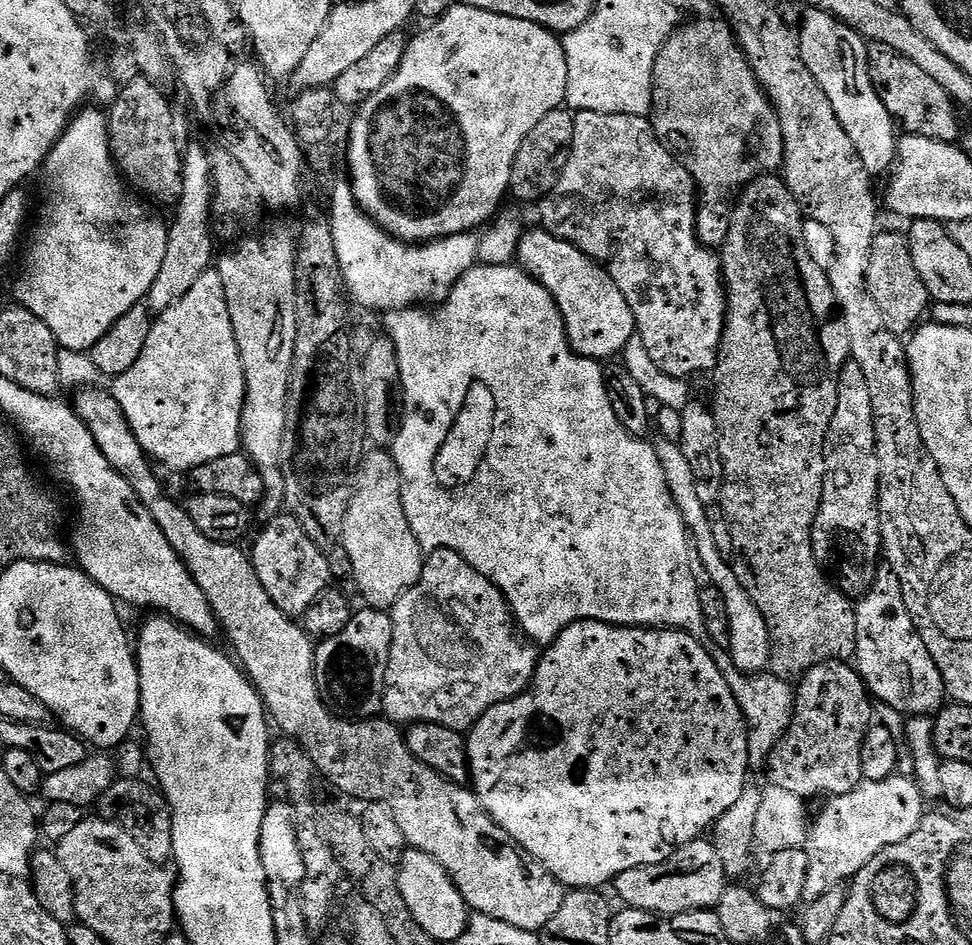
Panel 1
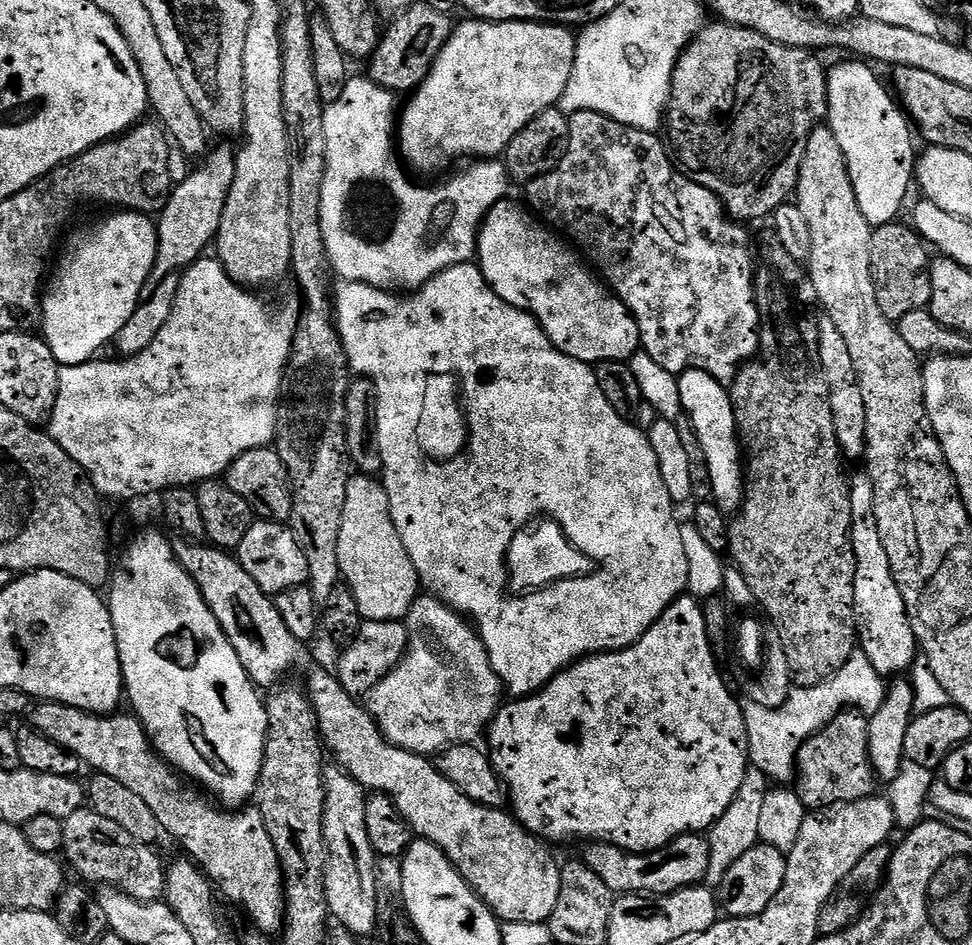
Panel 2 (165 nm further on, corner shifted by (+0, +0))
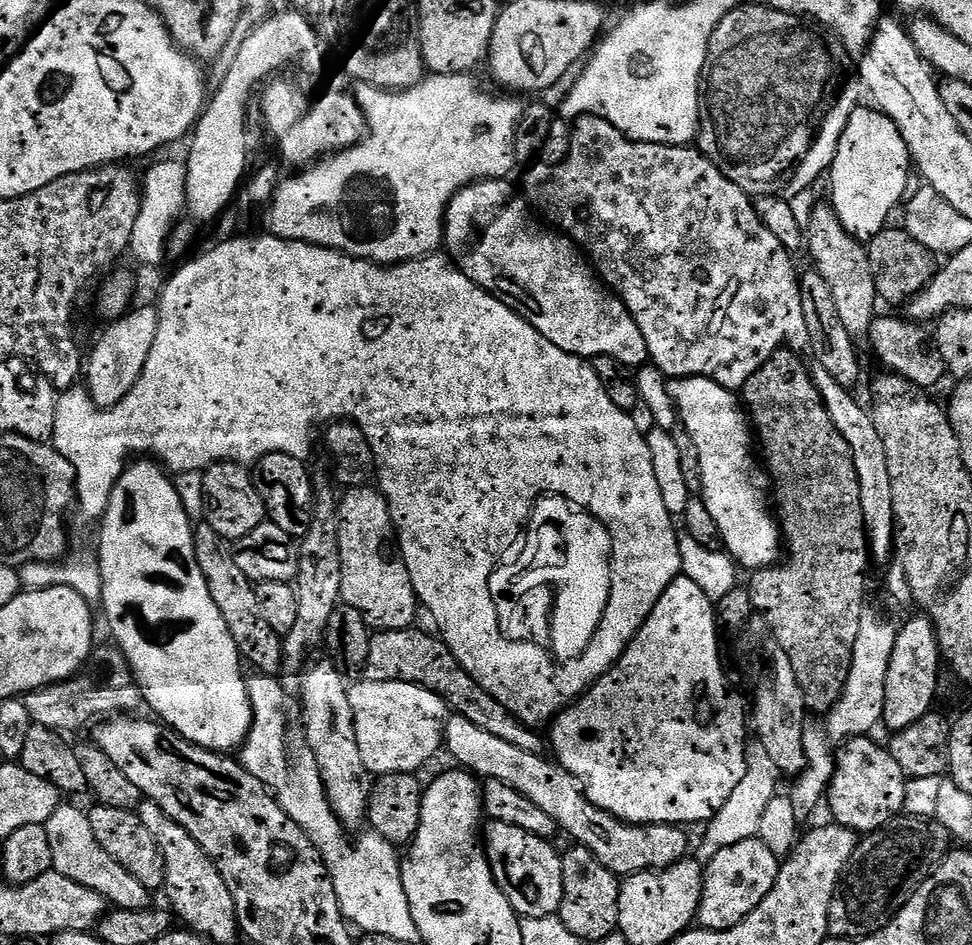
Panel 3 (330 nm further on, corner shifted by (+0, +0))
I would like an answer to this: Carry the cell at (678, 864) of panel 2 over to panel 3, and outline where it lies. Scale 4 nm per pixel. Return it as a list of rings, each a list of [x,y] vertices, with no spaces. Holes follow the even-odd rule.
[[[449,715],[444,726],[443,747],[446,752],[448,748],[461,769],[484,780],[498,778],[498,782],[506,782],[506,786],[518,790],[518,794],[526,794],[534,806],[539,806],[550,814],[550,818],[554,818],[561,833],[573,836],[579,847],[590,850],[590,854],[594,854],[594,858],[598,858],[598,862],[602,862],[602,866],[618,878],[639,872],[658,872],[689,855],[688,836],[684,833],[687,831],[683,827],[674,824],[627,824],[625,820],[606,814],[606,810],[598,810],[598,806],[586,798],[579,782],[555,759],[518,750],[518,746],[510,746],[510,742],[502,742],[502,738],[474,726],[474,722],[465,716]]]

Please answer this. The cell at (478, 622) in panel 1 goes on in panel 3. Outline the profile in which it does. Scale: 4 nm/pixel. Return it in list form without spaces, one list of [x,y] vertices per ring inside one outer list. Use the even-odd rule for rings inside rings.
[[[367,678],[356,683],[349,687],[348,697],[350,710],[354,710],[354,734],[366,770],[373,777],[399,772],[419,773],[419,768],[436,751],[441,751],[445,721],[450,715],[448,704],[420,684],[374,682]]]

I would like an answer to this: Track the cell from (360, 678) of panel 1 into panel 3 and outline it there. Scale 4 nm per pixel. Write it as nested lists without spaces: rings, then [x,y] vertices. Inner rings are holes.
[[[413,626],[402,630],[373,631],[370,642],[370,658],[366,658],[363,675],[374,682],[402,682],[403,684],[420,684],[426,690],[438,694],[448,704],[453,713],[465,716],[474,726],[502,738],[502,742],[510,742],[510,746],[518,746],[518,750],[526,750],[530,754],[541,754],[545,751],[546,740],[539,736],[535,727],[526,725],[502,702],[498,702],[450,654],[450,650],[431,631],[419,632],[419,627]]]

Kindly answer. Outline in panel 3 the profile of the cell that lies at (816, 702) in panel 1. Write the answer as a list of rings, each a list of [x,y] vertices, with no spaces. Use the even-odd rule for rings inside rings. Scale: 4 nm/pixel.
[[[856,734],[839,745],[826,793],[826,808],[832,811],[831,819],[857,834],[876,832],[886,826],[886,822],[903,813],[909,781],[887,747],[883,743],[875,744],[868,736],[871,735]]]

